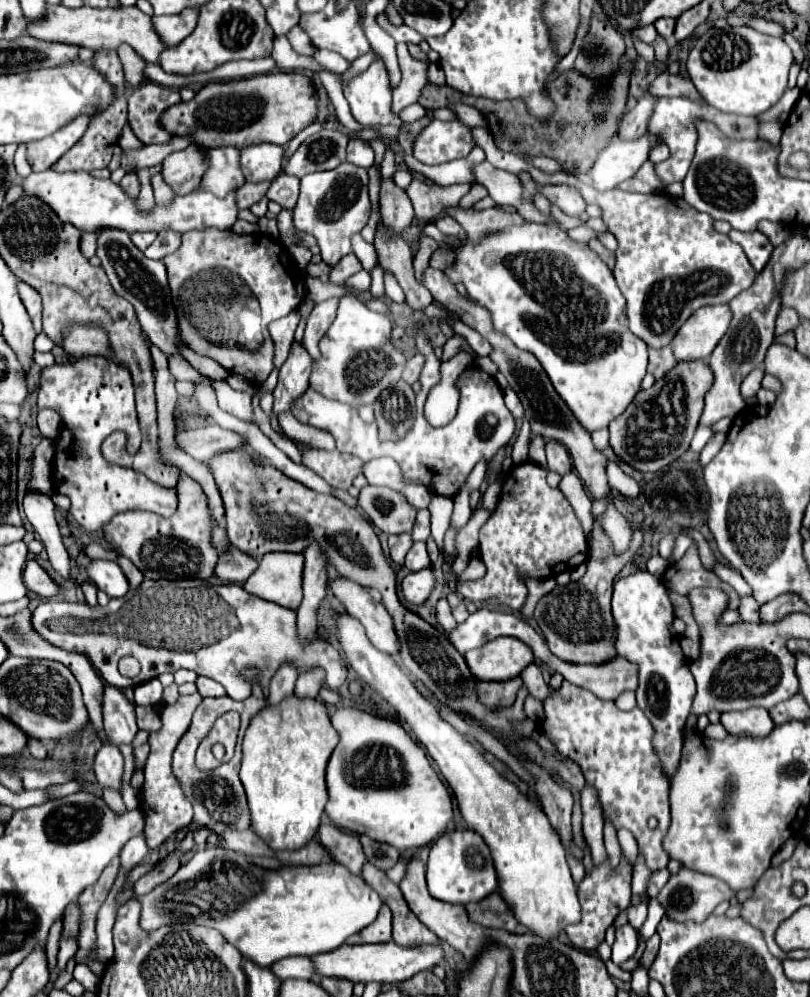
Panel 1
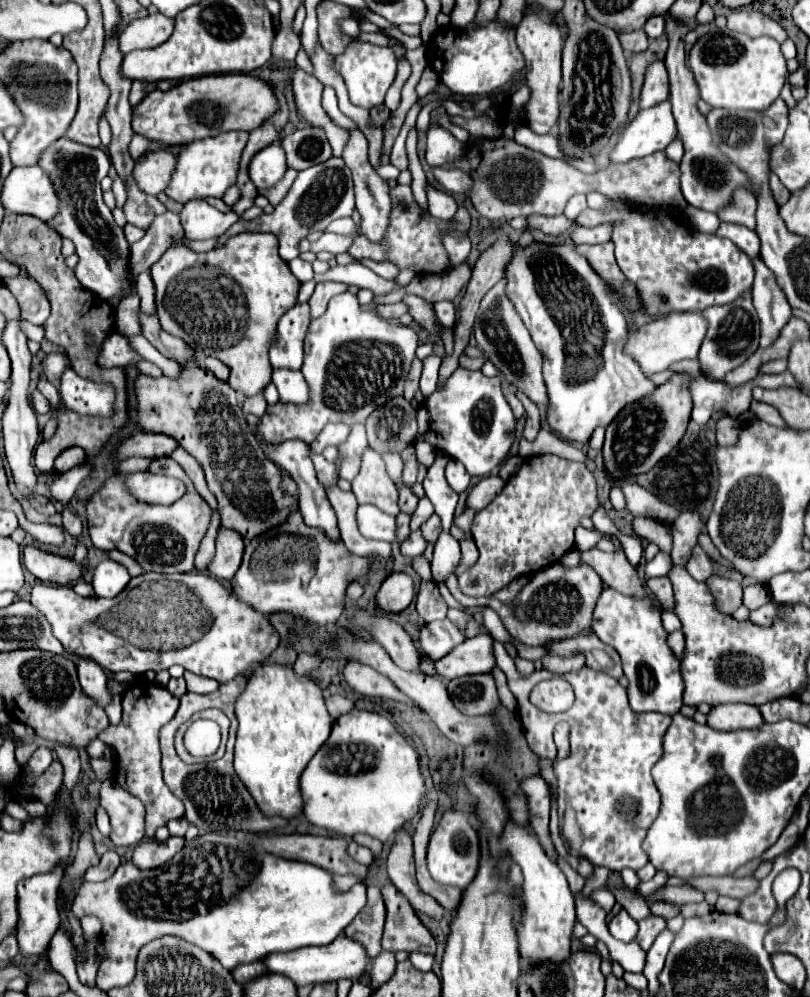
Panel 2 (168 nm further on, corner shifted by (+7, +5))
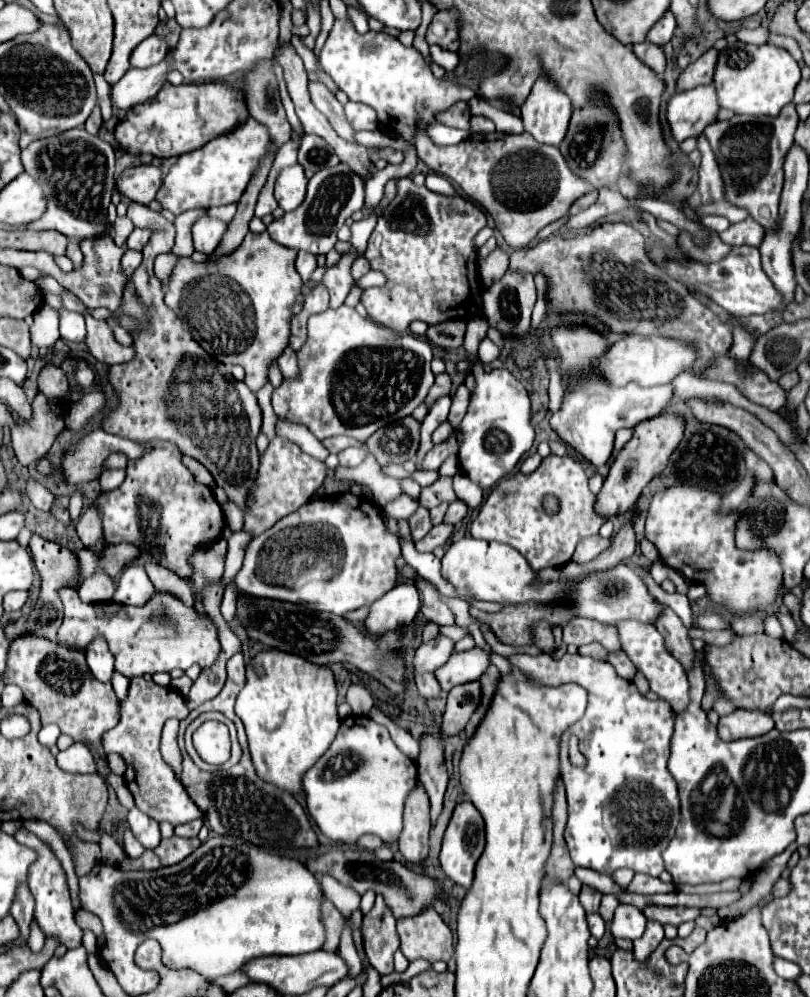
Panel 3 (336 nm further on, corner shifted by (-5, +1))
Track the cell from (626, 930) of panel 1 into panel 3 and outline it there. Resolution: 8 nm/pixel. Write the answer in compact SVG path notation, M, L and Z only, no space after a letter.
M618 904L614 918L612 918L612 924L610 924L612 938L636 940L644 934L644 928L646 928L646 918L640 910L636 910L636 906Z

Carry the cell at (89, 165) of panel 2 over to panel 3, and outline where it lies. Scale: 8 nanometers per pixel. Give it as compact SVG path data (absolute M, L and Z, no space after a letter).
M84 128L66 130L64 134L58 134L54 138L40 138L40 142L30 142L22 150L22 164L24 172L36 178L36 182L40 182L46 198L46 210L40 216L40 220L30 222L28 226L12 226L12 230L58 230L68 238L92 238L110 230L106 210L110 204L110 196L114 192L116 174L114 174L114 148L108 142L88 134Z

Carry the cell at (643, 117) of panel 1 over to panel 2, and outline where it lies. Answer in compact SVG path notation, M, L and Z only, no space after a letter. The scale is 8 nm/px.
M656 60L646 68L646 74L644 74L644 84L640 92L640 110L656 106L664 102L668 96L670 96L670 90L668 90L668 74L666 74L664 62Z

